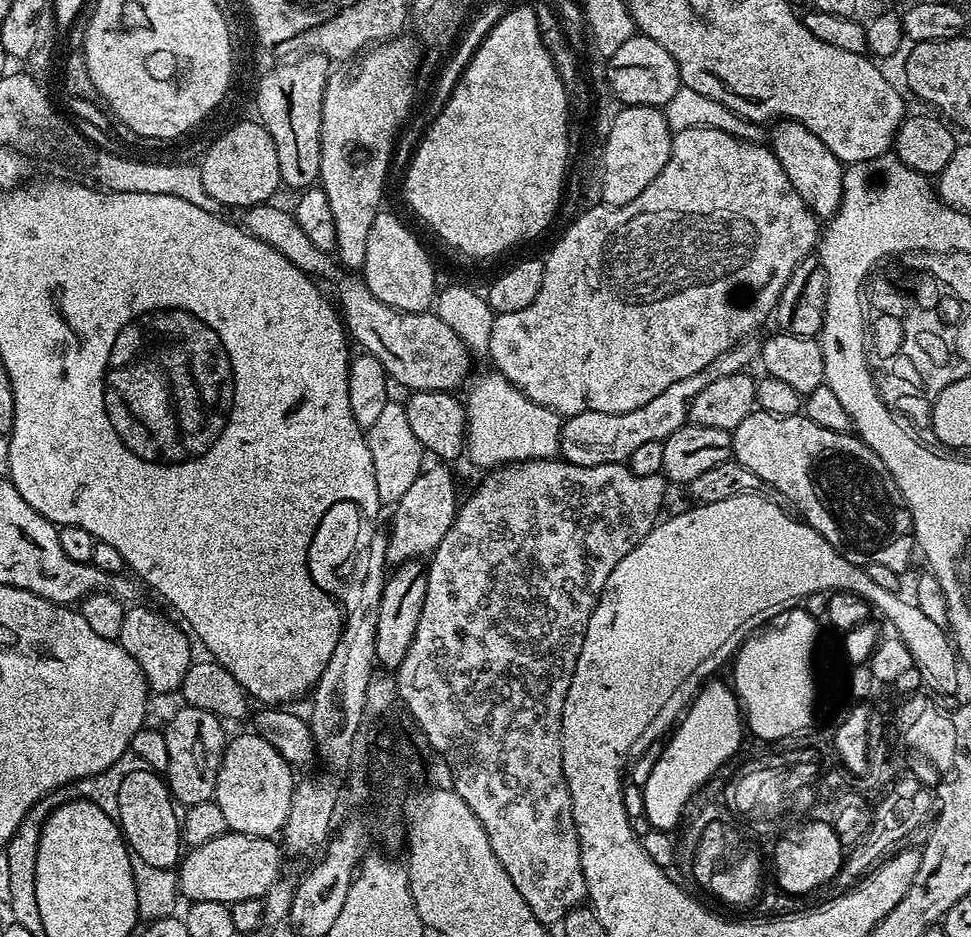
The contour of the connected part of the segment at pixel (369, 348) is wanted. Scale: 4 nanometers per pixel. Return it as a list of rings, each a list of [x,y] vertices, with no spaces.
[[[293,227],[291,231],[290,259],[294,262],[294,266],[298,266],[303,272],[309,273],[321,281],[329,280],[336,287],[337,301],[335,300],[335,303],[338,305],[338,312],[342,317],[347,335],[355,343],[357,340],[364,347],[361,349],[367,355],[378,358],[378,362],[382,362],[382,366],[389,376],[398,379],[412,392],[452,392],[467,378],[468,371],[472,368],[473,353],[462,342],[462,338],[458,338],[458,334],[454,334],[454,330],[450,330],[450,326],[446,326],[446,322],[442,322],[442,318],[436,316],[435,311],[403,312],[397,308],[386,306],[386,302],[374,298],[374,294],[366,286],[363,275],[352,270],[345,270],[338,263],[335,255],[318,250],[318,246],[314,246],[314,242],[310,242],[310,238],[306,238],[306,234],[302,234],[300,228]]]

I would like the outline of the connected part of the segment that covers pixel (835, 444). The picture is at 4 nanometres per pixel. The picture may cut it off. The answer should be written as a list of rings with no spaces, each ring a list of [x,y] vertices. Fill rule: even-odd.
[[[759,410],[742,418],[742,422],[738,422],[731,434],[735,460],[746,466],[746,470],[758,474],[760,481],[769,489],[777,488],[801,512],[797,513],[804,523],[818,530],[818,534],[822,534],[822,538],[826,538],[830,546],[837,548],[853,564],[864,566],[871,560],[873,564],[886,566],[886,570],[904,574],[908,568],[908,559],[912,556],[912,548],[914,552],[916,544],[916,533],[912,531],[912,515],[882,458],[870,451],[859,436],[826,430],[810,422],[810,418],[803,414],[778,418]]]

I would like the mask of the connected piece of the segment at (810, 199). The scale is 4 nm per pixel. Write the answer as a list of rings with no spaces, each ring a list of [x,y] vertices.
[[[781,119],[773,123],[772,141],[770,147],[774,158],[786,170],[786,178],[790,178],[790,186],[798,190],[802,202],[806,202],[808,209],[818,218],[830,218],[840,209],[842,202],[842,182],[844,181],[845,165],[822,142],[822,138],[815,136],[806,126],[793,120]]]

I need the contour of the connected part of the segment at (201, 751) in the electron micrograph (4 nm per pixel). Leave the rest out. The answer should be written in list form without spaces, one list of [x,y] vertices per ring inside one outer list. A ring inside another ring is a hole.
[[[181,706],[163,729],[166,751],[170,754],[166,783],[177,805],[187,806],[206,802],[216,795],[218,770],[222,766],[222,754],[226,743],[225,726],[213,712],[191,706]]]

